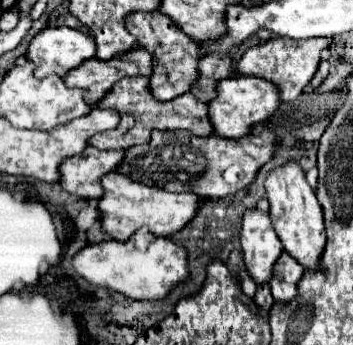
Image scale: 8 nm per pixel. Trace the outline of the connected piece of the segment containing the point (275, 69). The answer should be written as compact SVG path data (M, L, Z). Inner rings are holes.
M271 38L255 48L249 48L237 62L237 72L241 76L259 76L273 82L279 88L279 98L283 102L289 102L289 100L295 100L309 84L309 80L313 78L319 66L321 50L329 48L329 44L331 44L331 38L309 38L309 40Z

